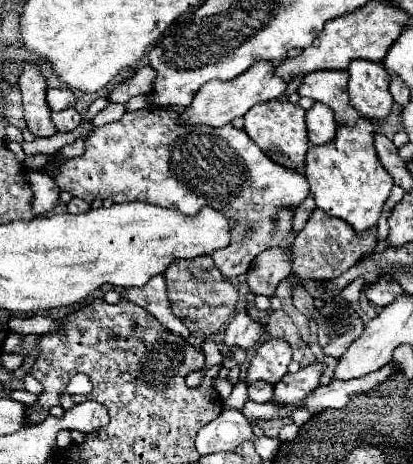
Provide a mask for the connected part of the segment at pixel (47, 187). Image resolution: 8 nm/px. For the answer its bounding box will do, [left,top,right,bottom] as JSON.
[29,171,59,217]

